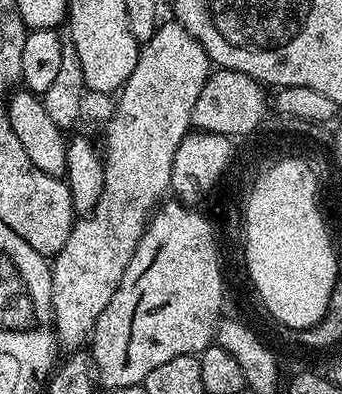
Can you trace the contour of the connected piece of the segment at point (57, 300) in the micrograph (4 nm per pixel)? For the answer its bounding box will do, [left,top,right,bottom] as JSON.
[51,21,213,352]

